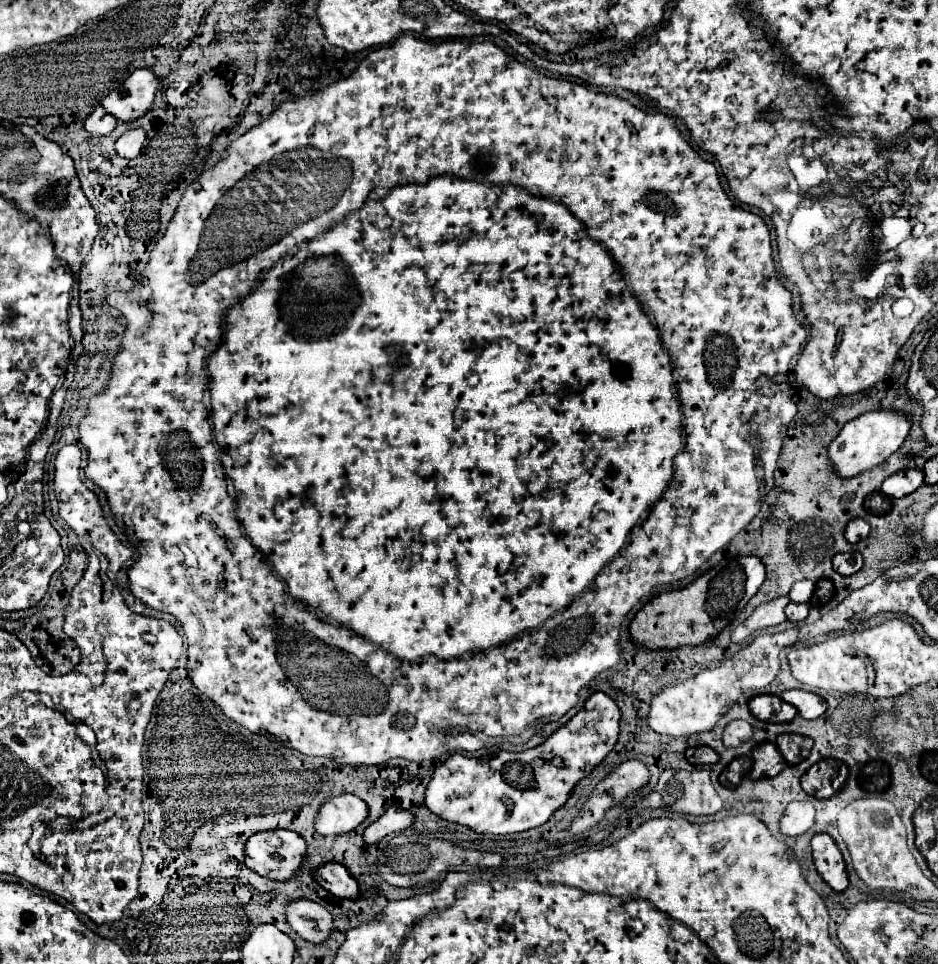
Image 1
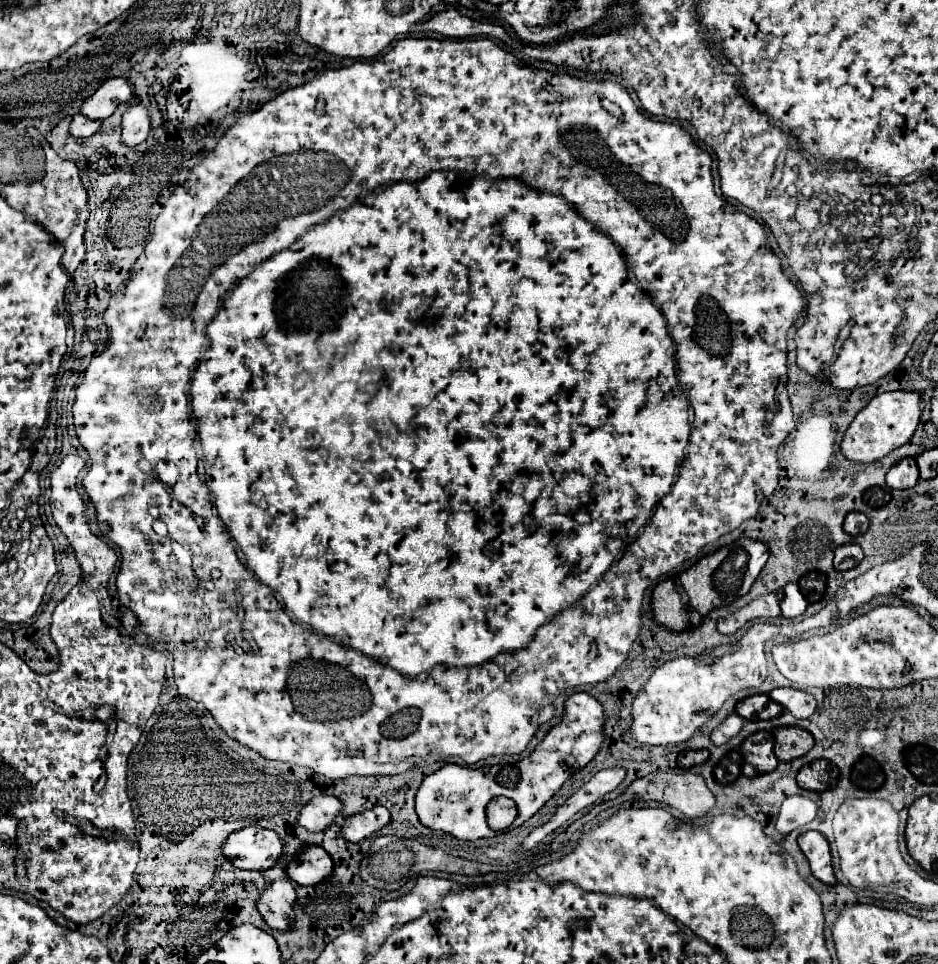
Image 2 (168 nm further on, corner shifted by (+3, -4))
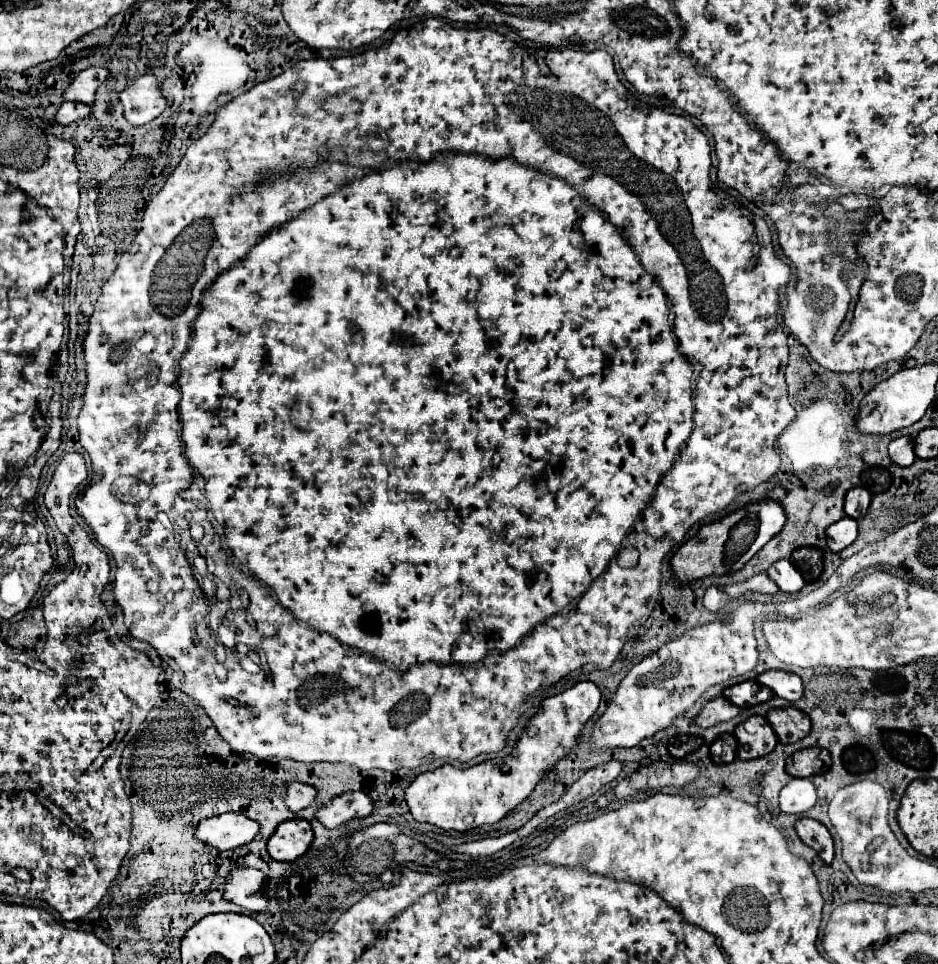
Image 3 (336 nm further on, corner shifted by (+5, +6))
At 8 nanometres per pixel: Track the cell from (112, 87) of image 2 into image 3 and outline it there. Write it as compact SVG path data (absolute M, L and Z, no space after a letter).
M88 68L82 70L72 84L66 88L64 92L64 100L74 100L74 102L82 102L82 104L94 104L94 94L98 90L98 86L108 78L108 70L106 68Z

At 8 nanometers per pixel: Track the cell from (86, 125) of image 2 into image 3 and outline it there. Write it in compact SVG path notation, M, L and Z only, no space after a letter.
M62 102L58 114L56 114L56 120L62 124L62 126L68 126L72 122L78 122L78 120L84 120L90 116L90 106L88 104L82 104L82 102Z

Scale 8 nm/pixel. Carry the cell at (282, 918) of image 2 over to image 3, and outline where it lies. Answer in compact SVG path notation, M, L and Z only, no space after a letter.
M238 868L228 876L224 896L250 912L264 912L268 908L268 898L262 894L264 882L264 872L254 868Z

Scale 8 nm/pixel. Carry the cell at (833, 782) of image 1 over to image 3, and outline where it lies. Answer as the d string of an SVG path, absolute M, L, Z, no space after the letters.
M804 748L786 760L786 772L796 778L808 778L828 772L832 766L830 754L824 748Z

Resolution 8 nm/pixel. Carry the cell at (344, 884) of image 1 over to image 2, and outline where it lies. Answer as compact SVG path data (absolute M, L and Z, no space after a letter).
M304 846L296 852L296 858L288 862L286 876L300 886L314 886L332 874L332 858L322 846Z

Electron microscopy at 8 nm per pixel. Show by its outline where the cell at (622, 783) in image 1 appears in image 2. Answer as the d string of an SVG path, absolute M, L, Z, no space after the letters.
M608 768L608 770L600 770L598 774L594 774L584 786L580 786L558 810L556 814L542 826L534 828L524 842L520 844L522 850L532 850L538 842L542 842L544 836L548 836L550 832L554 832L558 826L562 826L570 816L574 816L576 812L580 812L582 808L594 804L596 800L604 798L608 792L612 792L626 776L624 768Z

